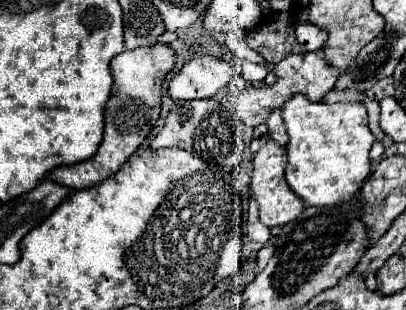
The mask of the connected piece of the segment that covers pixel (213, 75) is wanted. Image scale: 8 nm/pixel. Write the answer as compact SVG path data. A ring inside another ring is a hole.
M202 55L188 61L170 81L168 95L180 99L206 99L214 97L234 75L232 67L212 55Z

